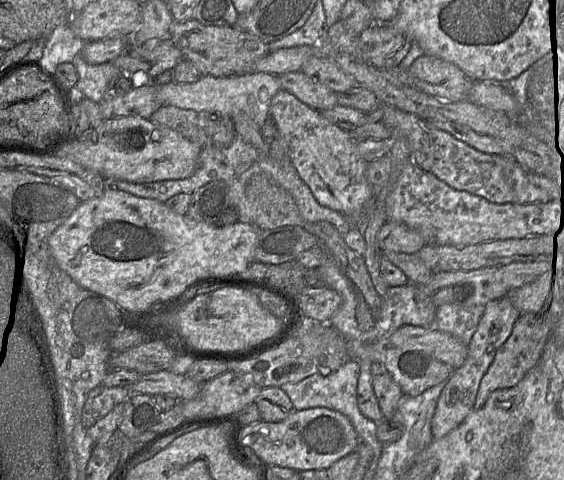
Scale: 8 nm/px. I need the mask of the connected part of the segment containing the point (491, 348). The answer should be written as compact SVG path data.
M506 297L492 300L482 306L476 330L468 344L469 353L466 360L444 381L442 390L431 422L432 442L436 441L457 428L471 413L475 403L482 377L492 363L497 350L509 337L519 312Z

